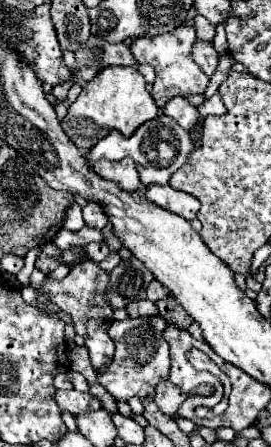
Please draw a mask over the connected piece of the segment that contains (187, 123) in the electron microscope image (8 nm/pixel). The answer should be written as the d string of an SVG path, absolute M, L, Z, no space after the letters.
M172 97L166 105L164 105L164 113L168 117L172 117L180 127L184 127L186 131L190 131L196 121L198 121L198 111L196 107L192 107L184 97Z

